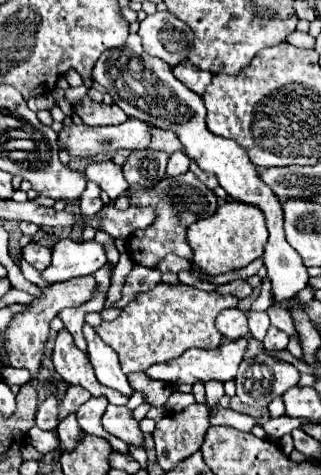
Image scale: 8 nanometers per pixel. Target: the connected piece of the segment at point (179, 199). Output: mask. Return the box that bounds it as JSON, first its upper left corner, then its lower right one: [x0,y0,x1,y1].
[128,171,218,269]

